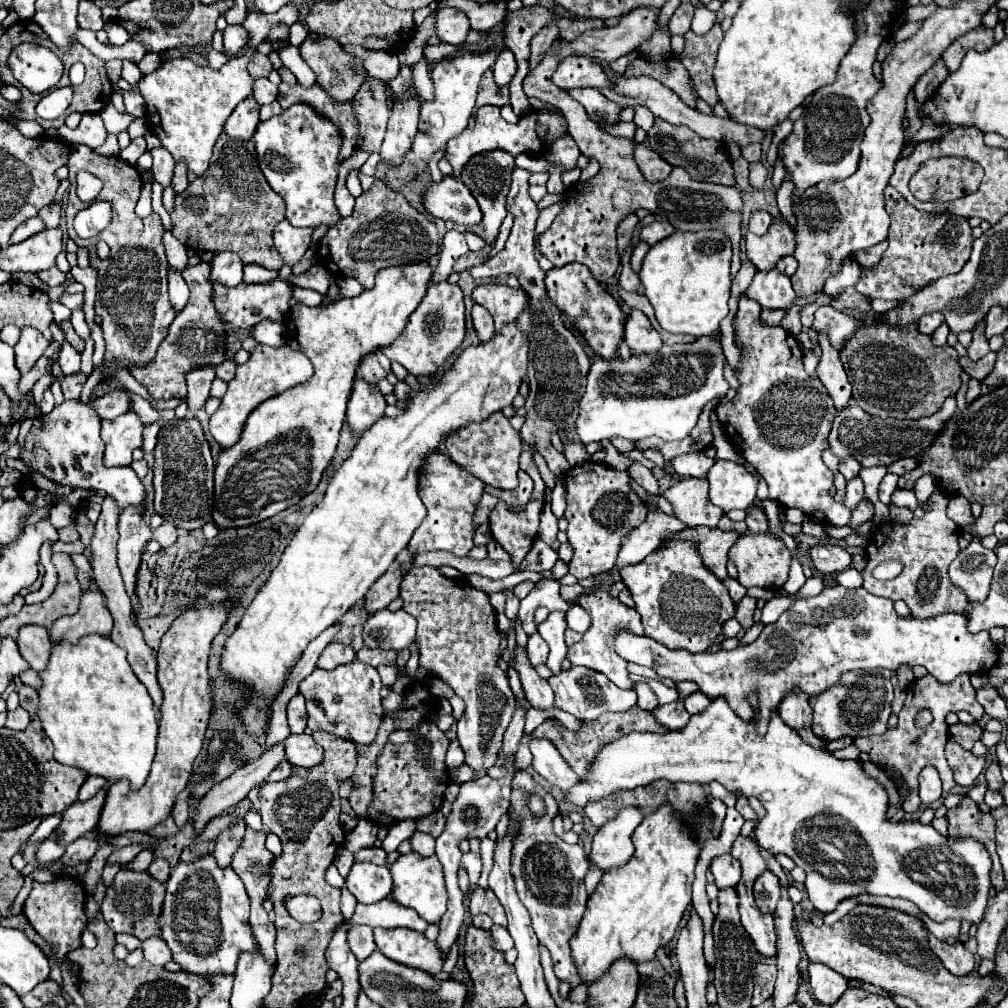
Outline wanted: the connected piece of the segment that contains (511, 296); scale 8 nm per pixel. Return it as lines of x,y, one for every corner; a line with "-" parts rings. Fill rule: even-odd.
501,284
477,286
473,290
473,300
491,312
497,330
517,320
519,312
531,306
529,296
523,292
523,288
509,288

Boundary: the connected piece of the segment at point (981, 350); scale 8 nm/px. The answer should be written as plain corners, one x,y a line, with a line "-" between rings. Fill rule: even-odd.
979,320
979,324
975,324
975,328
971,332
973,332
973,340
967,346
967,354
971,360
979,360
989,352
989,340
983,336
983,320

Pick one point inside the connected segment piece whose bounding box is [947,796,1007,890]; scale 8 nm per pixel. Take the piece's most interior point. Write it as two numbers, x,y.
965,820

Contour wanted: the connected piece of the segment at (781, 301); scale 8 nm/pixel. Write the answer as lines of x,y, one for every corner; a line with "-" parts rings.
779,270
757,272
745,296
755,298
763,308
789,308
795,292
791,288
791,278

